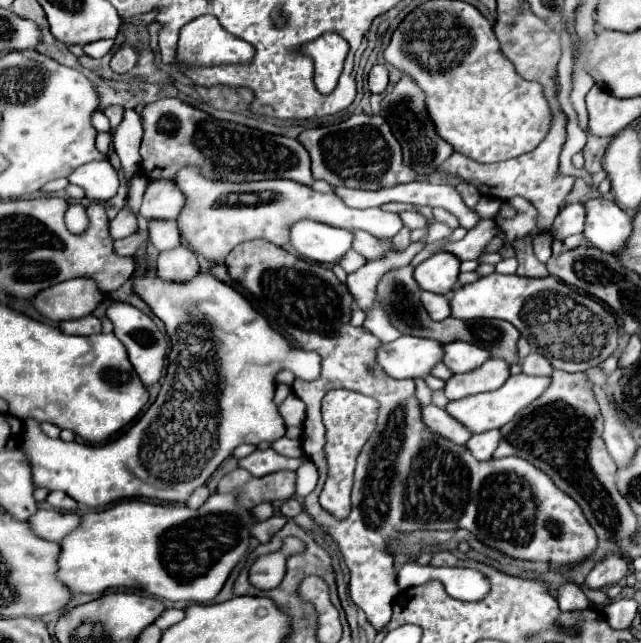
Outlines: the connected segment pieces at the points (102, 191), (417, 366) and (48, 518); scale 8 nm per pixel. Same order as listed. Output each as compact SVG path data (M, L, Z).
M108 160L88 162L76 168L76 172L72 172L70 176L70 182L82 186L90 200L110 200L110 196L116 194L120 184L118 174Z
M400 336L390 344L382 344L378 352L380 366L392 378L426 378L430 370L442 362L444 346L436 340Z
M38 510L32 518L28 518L28 522L32 524L32 530L40 538L62 542L62 538L66 538L80 526L82 516L62 510Z

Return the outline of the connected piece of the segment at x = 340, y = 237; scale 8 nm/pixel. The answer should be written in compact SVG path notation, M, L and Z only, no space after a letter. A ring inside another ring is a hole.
M314 220L296 222L290 230L290 238L292 246L302 258L320 264L336 264L352 248L354 242L352 232L316 224Z

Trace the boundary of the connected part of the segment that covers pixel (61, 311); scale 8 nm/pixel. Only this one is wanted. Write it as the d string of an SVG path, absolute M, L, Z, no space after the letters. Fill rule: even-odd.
M72 278L38 292L34 306L54 322L76 320L92 314L106 300L106 292L92 278Z

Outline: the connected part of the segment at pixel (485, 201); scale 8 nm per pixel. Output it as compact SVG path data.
M484 196L484 198L480 198L480 202L476 204L474 210L480 212L480 216L484 216L484 218L492 218L500 210L500 204L502 204L500 198L488 198L488 196Z

